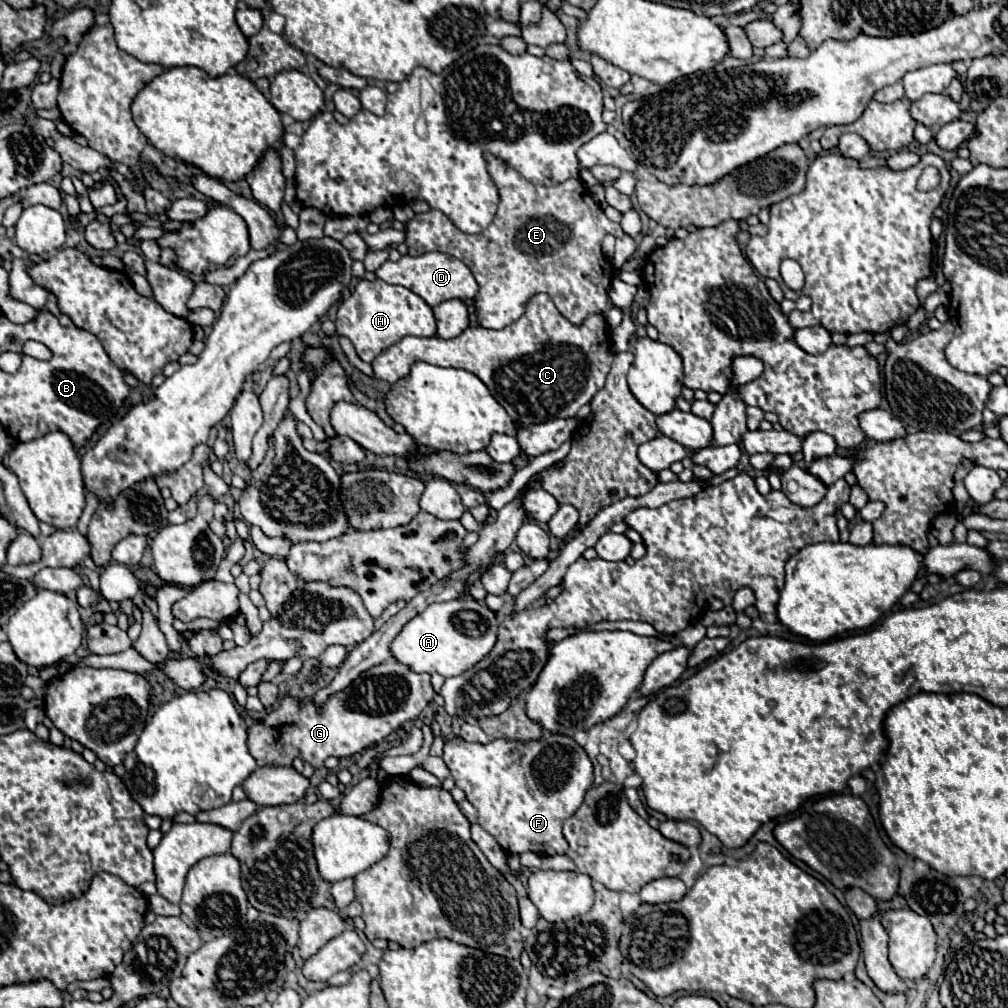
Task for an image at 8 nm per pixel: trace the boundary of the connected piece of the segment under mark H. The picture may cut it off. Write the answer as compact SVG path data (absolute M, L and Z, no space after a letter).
M359 280L351 296L339 306L335 318L337 334L347 336L361 360L371 362L381 350L399 342L405 336L435 336L433 310L423 298L405 286L393 286L383 280Z

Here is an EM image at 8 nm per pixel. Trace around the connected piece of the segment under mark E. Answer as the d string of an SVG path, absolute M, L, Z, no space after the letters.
M487 154L489 160L489 174L493 176L499 188L499 208L495 220L481 230L479 234L465 234L461 232L443 212L429 210L425 214L415 214L411 222L407 222L407 248L411 256L419 256L431 250L445 252L461 260L475 276L479 284L479 292L473 298L477 322L483 328L505 328L515 322L523 312L525 304L537 292L545 292L553 296L557 310L575 326L579 326L591 314L603 314L609 306L609 284L613 280L613 266L601 252L601 242L607 234L623 236L621 224L609 220L599 204L591 198L585 184L579 180L567 180L559 186L535 186L525 180L519 172L507 168L501 160Z

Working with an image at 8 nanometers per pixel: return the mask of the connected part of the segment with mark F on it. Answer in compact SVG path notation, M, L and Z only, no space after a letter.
M549 734L535 742L497 738L487 744L451 738L445 742L443 760L451 770L455 786L459 786L467 794L467 800L477 808L479 826L489 832L507 854L535 852L543 856L555 856L567 852L567 840L561 832L561 826L571 814L575 814L575 810L583 804L585 792L593 786L593 762L573 738Z

